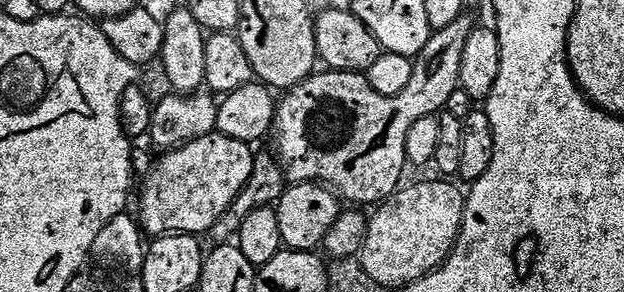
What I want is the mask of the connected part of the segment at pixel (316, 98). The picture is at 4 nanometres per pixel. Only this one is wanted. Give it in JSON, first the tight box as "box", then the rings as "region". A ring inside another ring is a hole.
{"box":[275,23,470,207],"region":[[[465,23],[436,30],[422,53],[421,62],[414,66],[411,81],[397,96],[383,98],[371,95],[364,72],[317,71],[306,77],[300,85],[294,85],[282,96],[285,97],[282,101],[280,98],[279,108],[275,113],[275,134],[277,133],[277,145],[281,148],[279,161],[283,166],[284,176],[294,177],[292,180],[297,183],[316,182],[332,187],[342,198],[345,196],[347,200],[354,201],[357,204],[354,206],[357,207],[373,207],[392,197],[398,188],[393,176],[400,165],[406,164],[407,131],[411,131],[416,120],[436,116],[446,108],[441,104],[441,97],[437,97],[437,89],[445,93],[445,85],[441,85],[441,81],[445,81],[445,73],[449,73],[449,61],[441,61],[441,53],[462,53],[470,30],[470,26],[465,26]]]}

